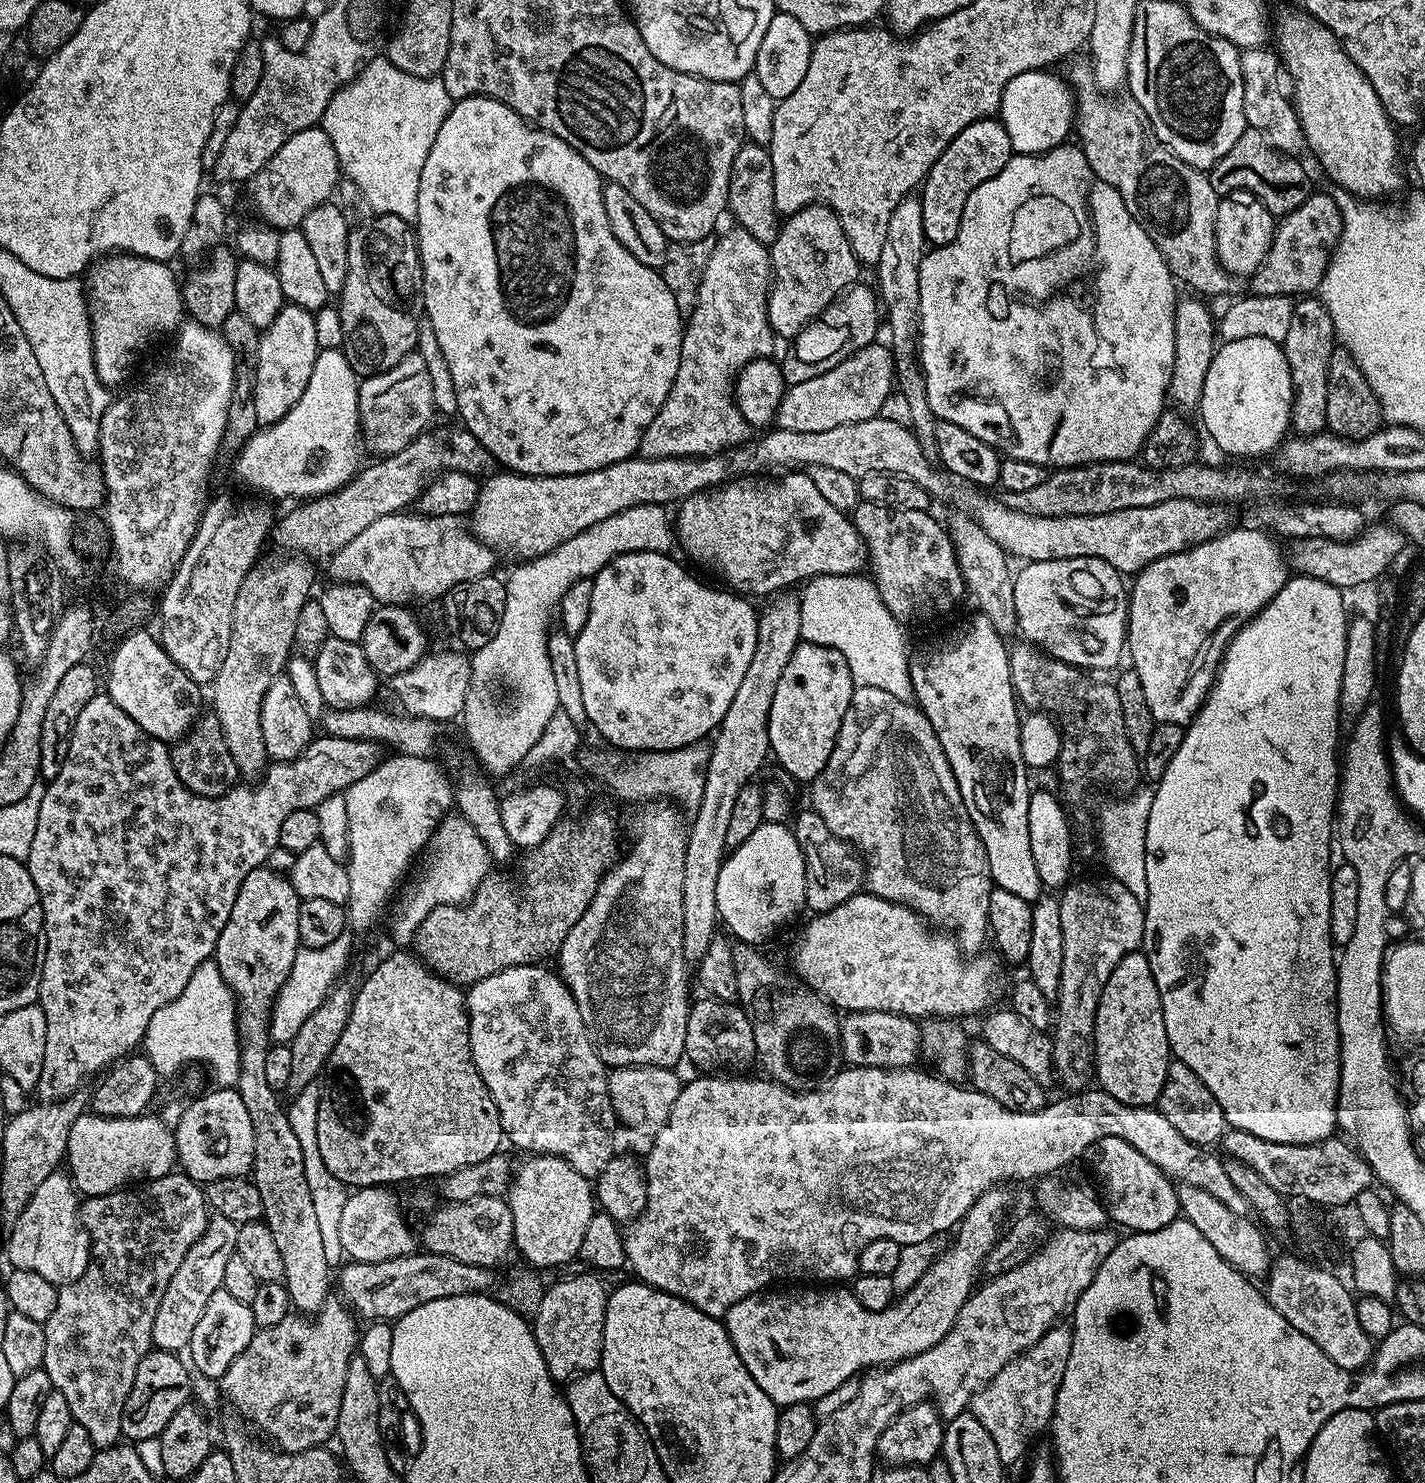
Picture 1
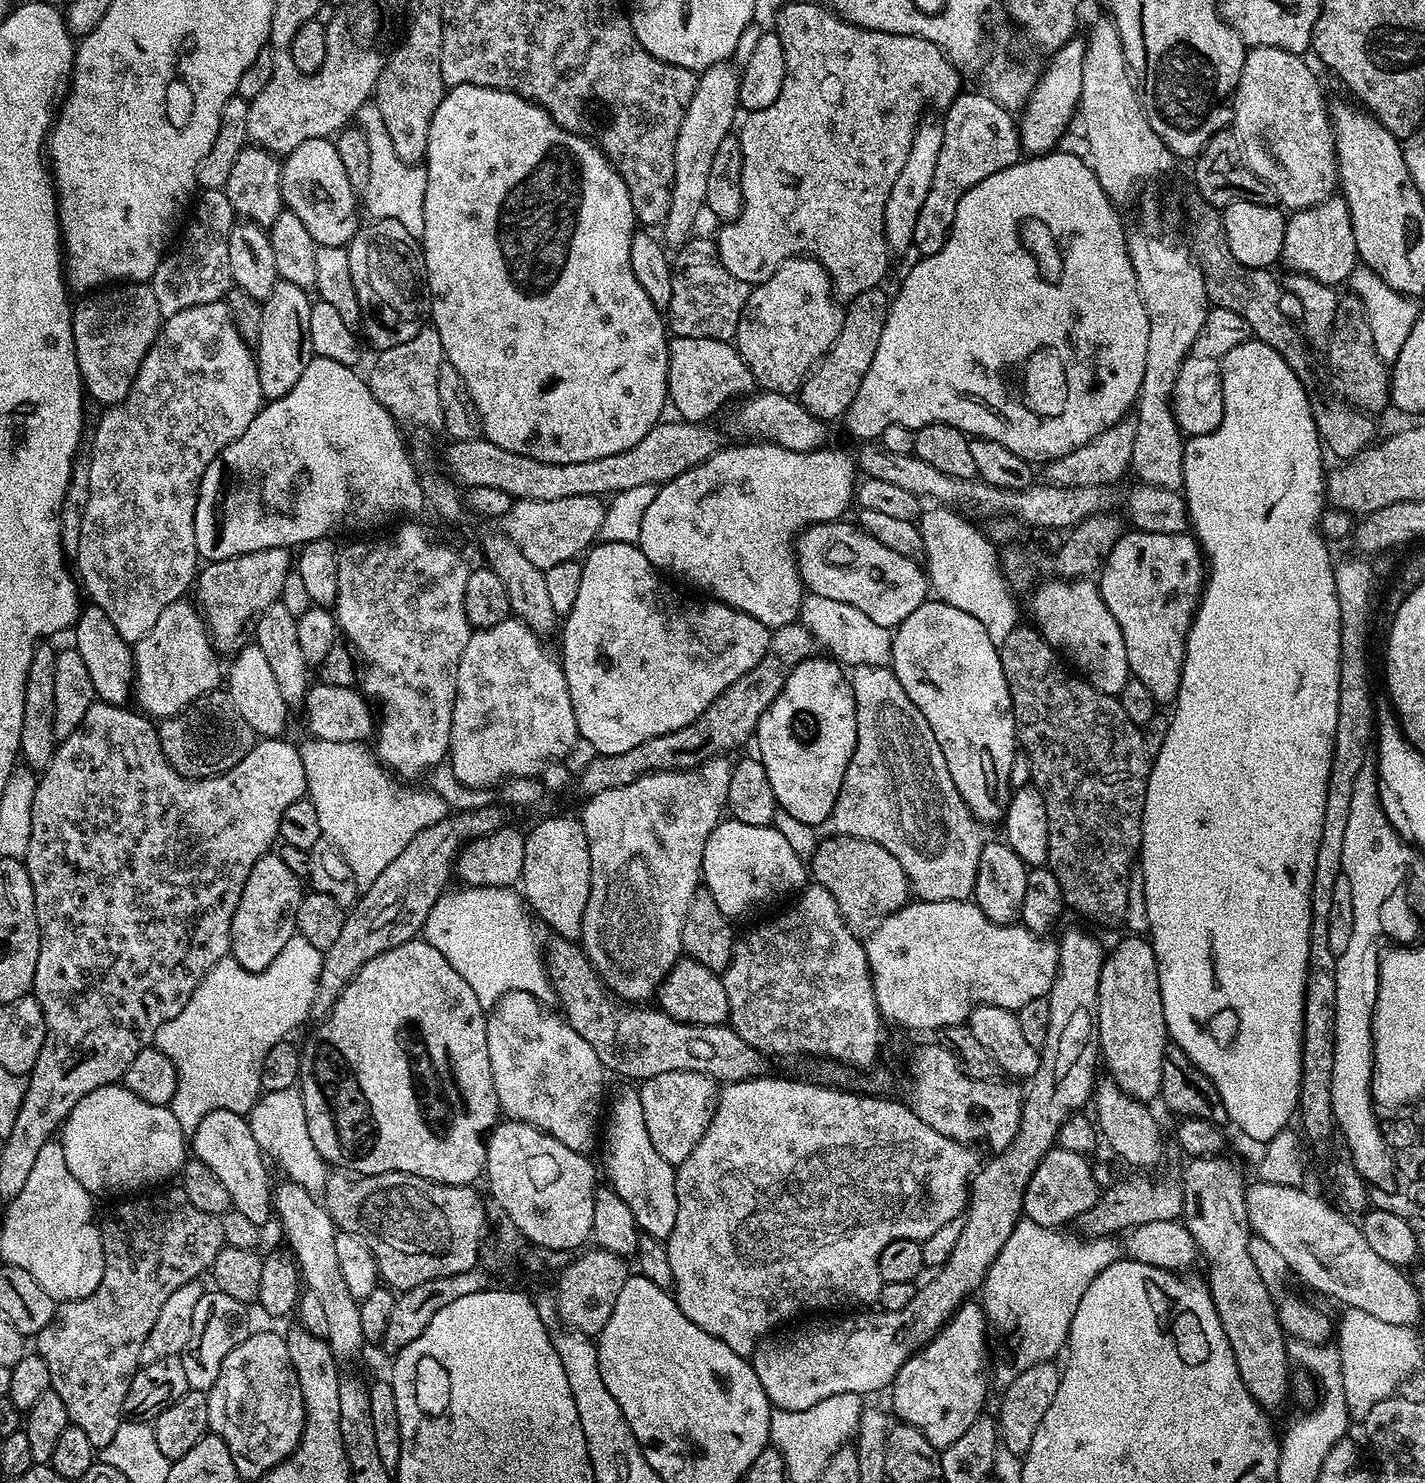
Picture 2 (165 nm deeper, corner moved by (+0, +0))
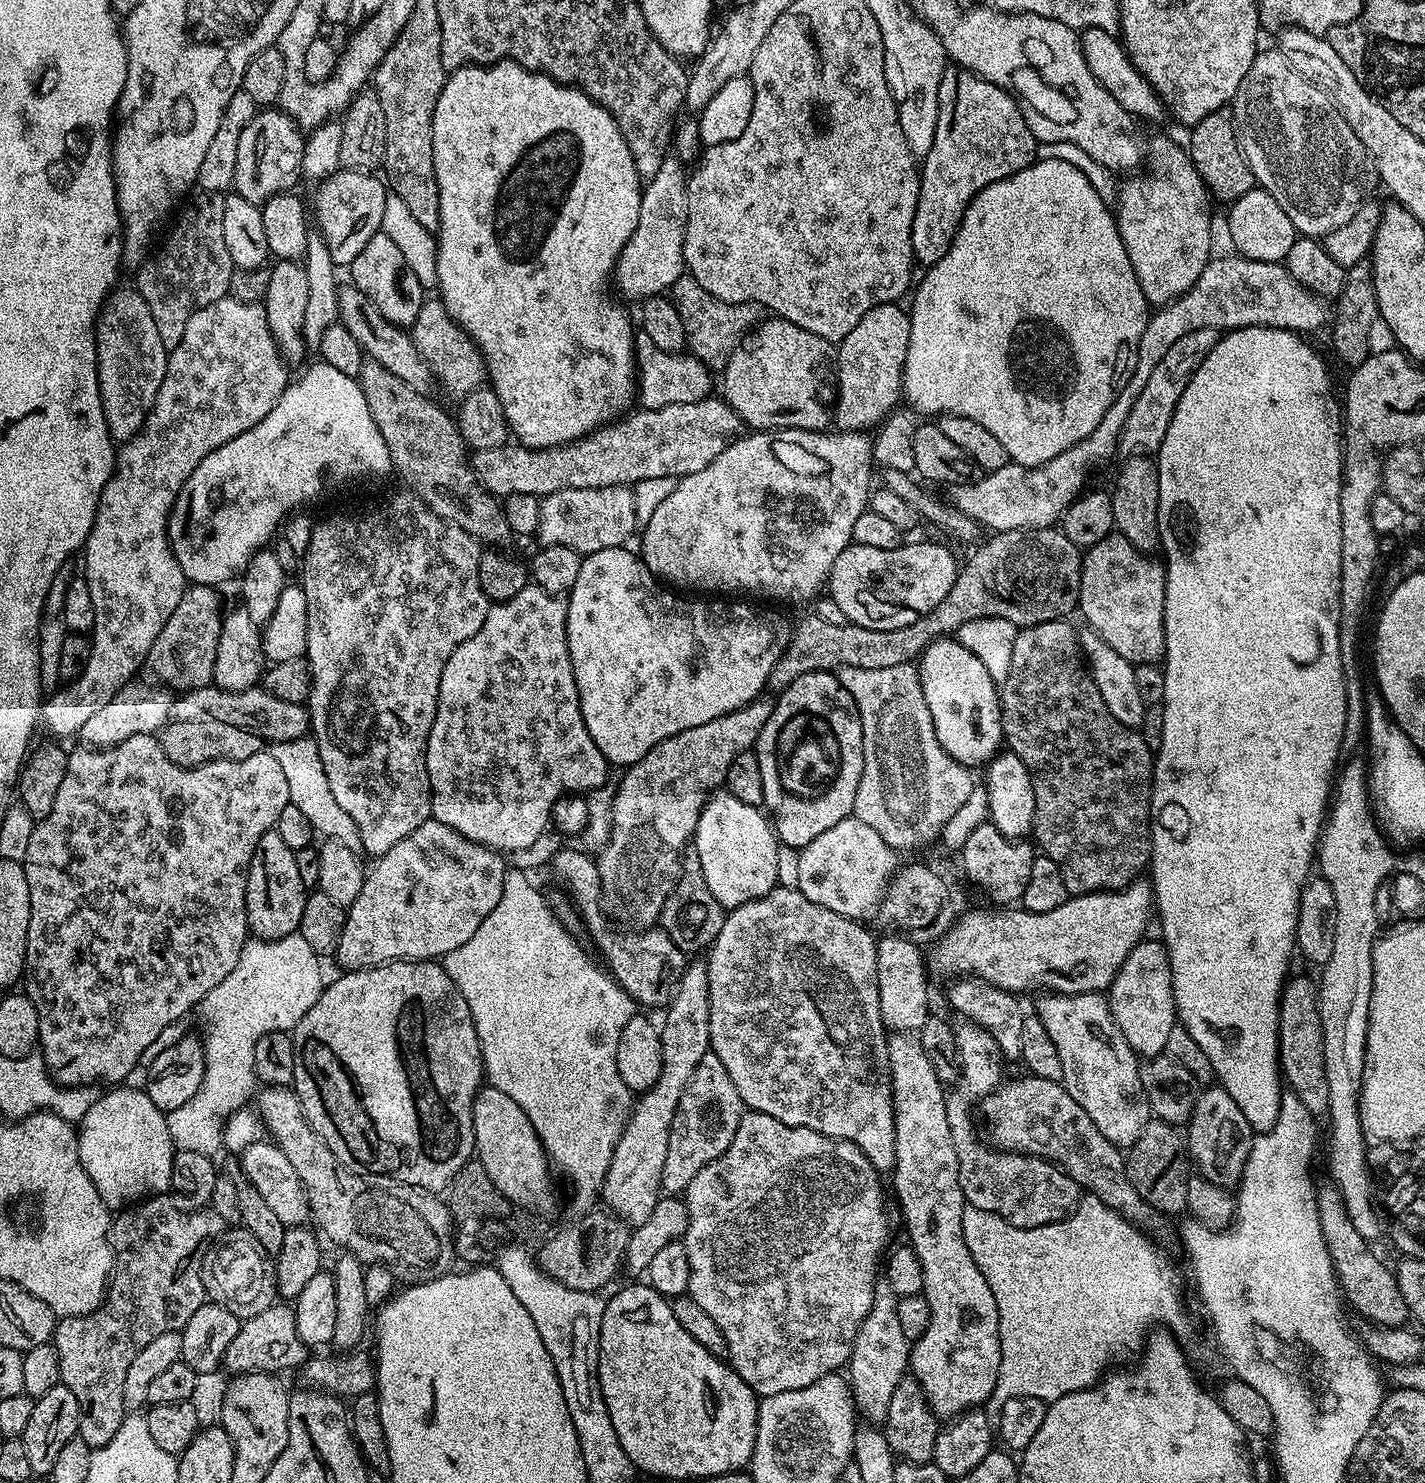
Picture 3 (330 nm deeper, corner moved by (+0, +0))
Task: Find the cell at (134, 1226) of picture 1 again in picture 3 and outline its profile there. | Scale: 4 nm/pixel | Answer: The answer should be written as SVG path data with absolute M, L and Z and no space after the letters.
M167 1195L145 1198L123 1210L117 1211L115 1215L111 1217L108 1226L108 1244L112 1247L114 1253L114 1263L112 1265L112 1275L108 1281L108 1290L104 1297L104 1303L85 1316L65 1316L57 1319L56 1331L53 1332L50 1341L58 1352L60 1383L67 1386L70 1394L74 1394L74 1398L78 1398L78 1410L80 1411L78 1438L82 1442L86 1442L89 1448L95 1450L106 1446L106 1442L110 1442L110 1438L114 1438L114 1434L118 1434L118 1426L122 1426L126 1415L126 1409L122 1402L122 1386L126 1383L126 1370L130 1370L130 1362L134 1362L134 1358L142 1350L142 1346L146 1346L146 1342L150 1342L158 1334L180 1332L183 1330L186 1322L190 1322L190 1318L194 1315L194 1310L198 1310L198 1306L206 1303L204 1287L202 1286L202 1274L200 1273L202 1270L202 1262L204 1261L204 1255L208 1253L210 1245L225 1231L226 1225L224 1219L222 1219L217 1212L212 1211L211 1207L205 1206L201 1208L199 1212L187 1212L178 1206L174 1206L174 1202Z

